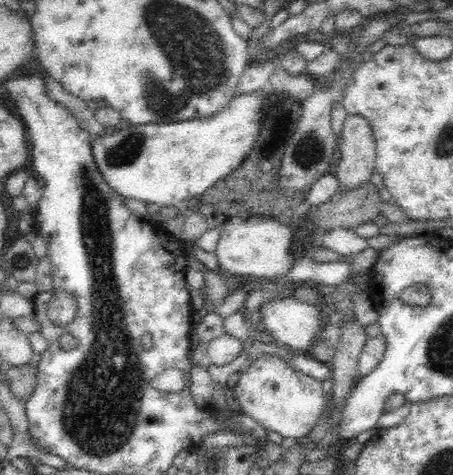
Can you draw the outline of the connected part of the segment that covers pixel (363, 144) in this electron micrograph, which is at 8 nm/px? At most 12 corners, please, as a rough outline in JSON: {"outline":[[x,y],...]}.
{"outline":[[347,115],[334,176],[355,189],[375,170],[368,119]]}

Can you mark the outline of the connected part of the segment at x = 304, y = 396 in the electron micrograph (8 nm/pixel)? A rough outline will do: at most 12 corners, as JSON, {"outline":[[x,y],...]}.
{"outline":[[280,356],[239,374],[242,413],[283,437],[308,434],[322,381]]}

